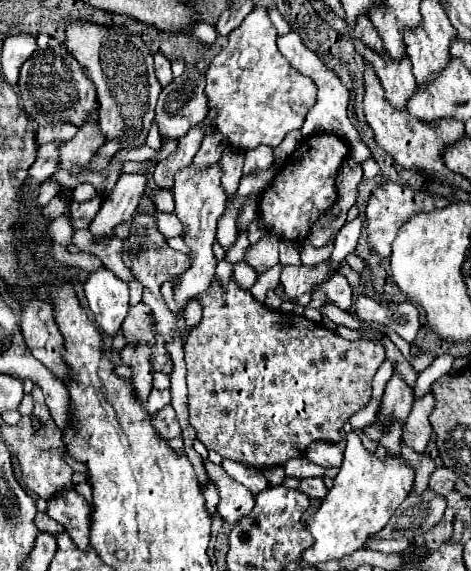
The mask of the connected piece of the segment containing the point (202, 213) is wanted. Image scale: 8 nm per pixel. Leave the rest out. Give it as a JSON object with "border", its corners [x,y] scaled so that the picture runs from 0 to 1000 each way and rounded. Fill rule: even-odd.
{"border":[[[401,287],[397,294],[384,294],[372,305],[372,326],[367,326],[372,375],[397,396],[393,424],[406,434],[406,473],[389,476],[389,483],[380,483],[380,501],[372,501],[372,529],[380,536],[393,536],[401,522],[410,522],[414,515],[435,511],[448,497],[448,483],[456,480],[461,455],[452,448],[448,427],[456,424],[461,389],[473,378],[478,354],[482,354],[482,340],[469,329],[469,305],[473,305],[469,287],[452,287],[435,294],[418,294],[414,287]]]}

